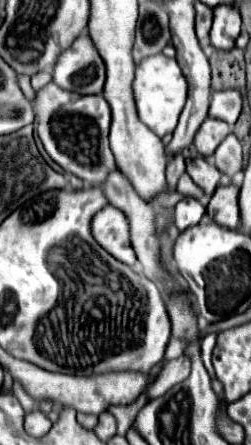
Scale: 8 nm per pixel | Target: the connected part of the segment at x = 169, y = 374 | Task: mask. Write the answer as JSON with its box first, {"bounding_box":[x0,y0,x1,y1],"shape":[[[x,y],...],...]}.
{"bounding_box":[147,356,191,400],"shape":[[[179,356],[175,360],[169,360],[163,366],[163,370],[161,370],[159,378],[155,380],[155,384],[151,384],[151,388],[147,390],[147,396],[151,400],[157,398],[157,396],[163,396],[175,384],[179,384],[181,380],[187,380],[189,372],[191,372],[191,360],[187,356]]]}

